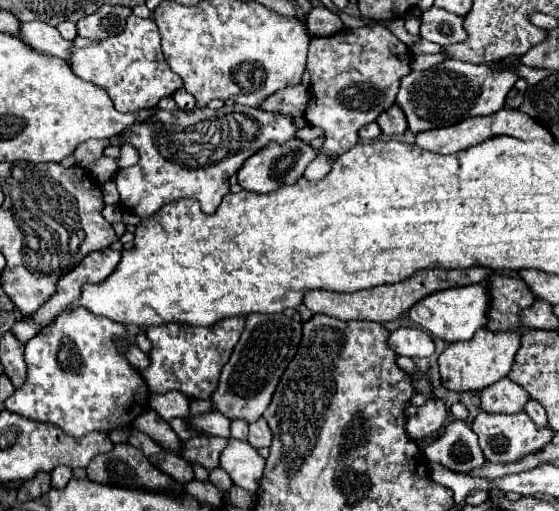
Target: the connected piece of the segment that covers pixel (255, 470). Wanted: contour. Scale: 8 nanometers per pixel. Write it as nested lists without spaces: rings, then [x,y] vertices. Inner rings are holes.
[[[229,438],[227,448],[221,452],[221,468],[227,470],[233,484],[255,494],[263,478],[265,458],[261,458],[257,448],[253,448],[249,442]]]

